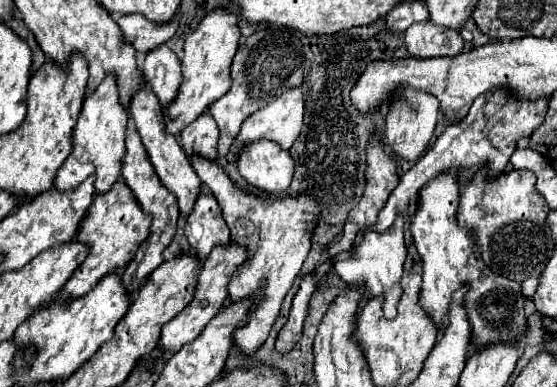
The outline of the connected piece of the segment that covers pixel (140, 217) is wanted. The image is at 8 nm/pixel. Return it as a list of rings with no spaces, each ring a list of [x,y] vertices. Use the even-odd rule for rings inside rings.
[[[117,181],[107,193],[95,195],[95,201],[77,233],[77,239],[89,245],[91,251],[87,259],[75,269],[73,277],[65,283],[65,287],[55,295],[55,299],[67,301],[81,297],[87,291],[91,291],[91,287],[95,287],[95,283],[109,271],[127,267],[127,263],[131,263],[131,259],[135,257],[141,241],[147,239],[149,227],[151,227],[151,215],[141,211],[141,207],[135,203],[135,195],[123,181]]]

